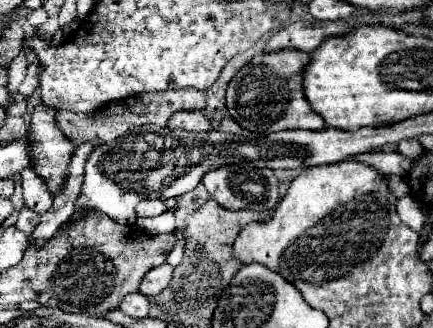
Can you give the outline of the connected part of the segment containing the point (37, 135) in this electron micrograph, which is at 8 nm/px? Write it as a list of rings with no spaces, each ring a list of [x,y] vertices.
[[[39,104],[35,106],[33,114],[31,114],[31,130],[29,130],[29,144],[31,144],[31,154],[29,154],[29,160],[31,160],[31,168],[43,178],[43,180],[49,180],[49,192],[55,196],[63,190],[65,186],[65,180],[69,176],[67,172],[67,166],[71,162],[71,156],[75,154],[75,148],[77,144],[73,144],[71,140],[67,140],[67,136],[61,132],[57,120],[55,120],[55,108],[47,106],[47,104]]]

